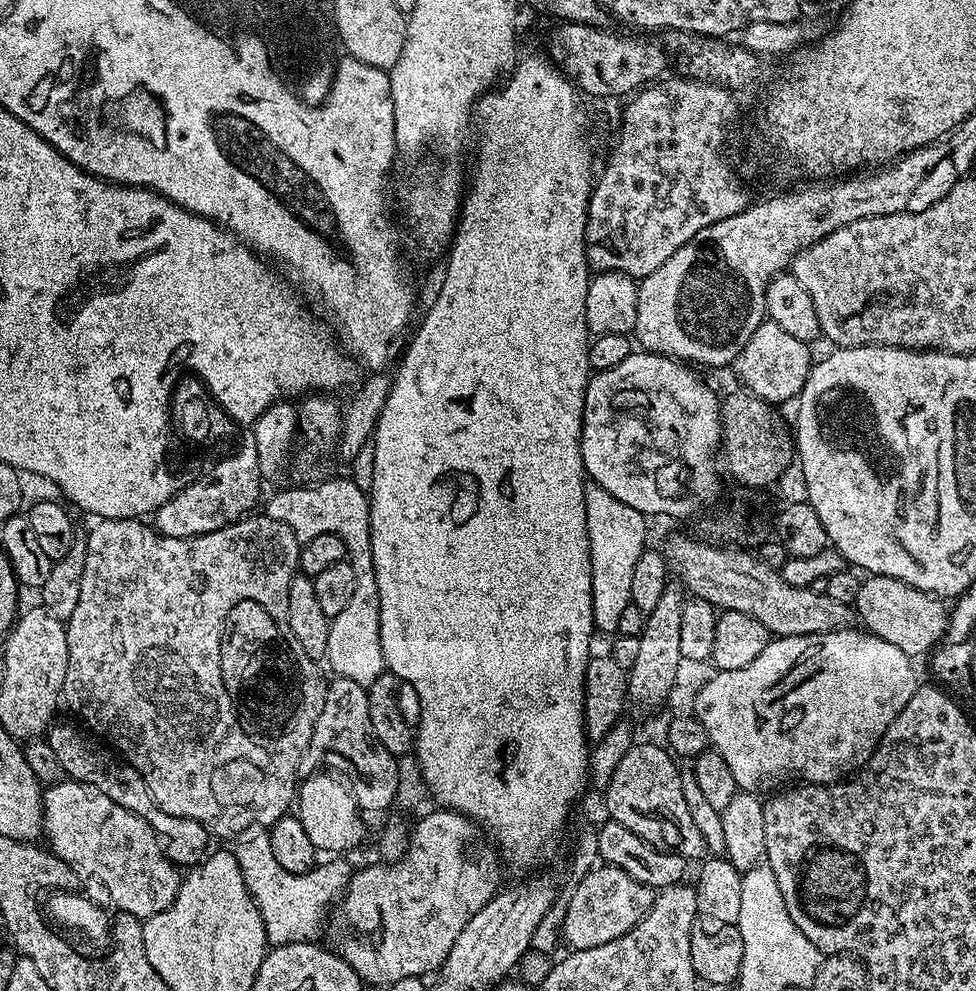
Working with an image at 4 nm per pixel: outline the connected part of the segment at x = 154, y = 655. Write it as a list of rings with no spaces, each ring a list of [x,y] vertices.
[[[249,514],[249,515],[247,515],[247,516],[245,516],[245,517],[243,517],[243,518],[241,518],[241,519],[238,519],[238,520],[236,520],[236,521],[235,521],[235,522],[234,522],[234,523],[233,523],[233,524],[227,524],[227,525],[226,525],[226,526],[222,526],[222,530],[214,530],[214,531],[213,531],[213,532],[211,532],[211,533],[210,533],[210,534],[198,534],[198,535],[197,535],[197,536],[191,536],[191,537],[190,537],[190,538],[170,538],[170,537],[169,537],[169,536],[164,536],[164,535],[162,535],[162,533],[161,533],[161,532],[158,532],[158,531],[156,531],[156,529],[155,529],[155,527],[152,527],[152,526],[149,526],[149,525],[148,525],[148,528],[147,528],[147,526],[146,526],[146,525],[144,525],[144,523],[145,523],[145,521],[144,521],[144,520],[143,520],[143,519],[140,519],[140,518],[137,518],[137,519],[134,519],[134,520],[101,520],[101,519],[97,519],[97,520],[96,520],[96,521],[95,521],[95,523],[93,523],[93,524],[96,524],[96,525],[94,525],[94,526],[93,526],[93,528],[92,528],[92,533],[90,533],[90,534],[88,534],[88,533],[87,533],[87,536],[86,536],[86,539],[87,539],[87,542],[88,542],[88,549],[87,549],[87,550],[86,550],[86,570],[82,570],[82,591],[80,591],[80,593],[79,593],[79,594],[78,594],[78,606],[74,606],[74,614],[70,614],[70,618],[69,618],[69,619],[68,619],[68,621],[66,621],[66,627],[67,627],[67,629],[68,629],[68,633],[67,633],[67,634],[66,634],[66,646],[67,646],[67,647],[68,647],[68,661],[67,661],[67,662],[66,662],[66,678],[65,678],[65,679],[64,679],[64,690],[63,690],[63,693],[62,693],[62,700],[63,700],[63,703],[64,703],[64,704],[65,704],[65,705],[66,705],[66,704],[67,704],[67,703],[68,703],[68,708],[69,708],[69,710],[70,710],[70,711],[72,711],[72,712],[73,712],[73,714],[74,714],[74,715],[76,715],[76,716],[77,716],[77,718],[78,718],[78,719],[80,719],[80,720],[81,720],[81,722],[80,722],[80,721],[79,721],[79,723],[80,723],[80,724],[81,724],[81,725],[83,725],[83,727],[84,727],[84,728],[85,728],[85,729],[87,729],[87,731],[88,731],[88,732],[89,732],[89,733],[92,733],[92,734],[95,734],[95,735],[96,735],[96,736],[97,736],[97,737],[100,737],[100,736],[105,736],[105,738],[104,738],[104,737],[100,737],[100,738],[103,738],[103,739],[104,739],[104,740],[105,740],[105,741],[107,741],[107,743],[108,743],[108,744],[109,744],[109,745],[111,745],[111,747],[112,747],[112,748],[113,748],[113,749],[115,749],[115,751],[116,751],[116,752],[117,752],[117,753],[119,753],[119,755],[121,755],[121,756],[123,756],[123,757],[124,757],[124,759],[125,759],[125,760],[127,760],[127,762],[128,762],[128,764],[129,764],[129,765],[130,765],[130,766],[134,766],[134,770],[138,770],[138,774],[142,774],[142,778],[143,778],[143,779],[144,779],[144,781],[145,781],[145,782],[146,782],[146,786],[147,786],[147,787],[148,787],[148,789],[149,789],[149,790],[150,790],[150,794],[151,794],[151,795],[152,795],[152,797],[153,797],[153,798],[154,798],[154,802],[155,802],[155,803],[156,803],[156,804],[157,804],[157,806],[158,806],[158,807],[159,807],[159,808],[161,808],[161,809],[162,809],[162,810],[166,810],[166,814],[174,814],[174,815],[175,815],[175,816],[181,816],[181,817],[182,817],[182,818],[194,818],[194,822],[202,822],[202,823],[203,823],[203,824],[204,824],[204,826],[205,826],[205,828],[207,828],[207,829],[208,829],[208,831],[209,831],[209,833],[211,833],[211,835],[212,835],[212,836],[213,836],[213,837],[216,837],[216,836],[236,836],[236,835],[237,835],[237,836],[236,836],[236,837],[239,837],[239,836],[240,836],[240,835],[241,835],[241,834],[244,834],[244,833],[240,833],[240,834],[239,834],[239,832],[244,832],[244,831],[246,831],[246,830],[247,830],[247,828],[248,828],[248,827],[250,827],[250,826],[251,826],[251,824],[264,824],[264,825],[263,825],[263,826],[271,826],[271,825],[272,825],[272,823],[274,823],[274,821],[276,821],[276,820],[281,820],[281,819],[282,819],[282,818],[283,818],[283,816],[285,816],[285,815],[286,815],[286,813],[287,813],[287,812],[288,812],[288,811],[289,811],[289,809],[291,809],[291,808],[292,808],[292,807],[293,807],[293,804],[294,804],[294,801],[295,801],[295,800],[296,800],[296,799],[297,799],[297,791],[298,791],[298,784],[297,784],[297,783],[295,783],[295,782],[294,782],[294,781],[293,781],[293,780],[292,780],[292,768],[288,768],[288,764],[284,764],[284,754],[281,754],[281,753],[280,753],[280,752],[279,752],[279,751],[277,751],[277,752],[271,752],[271,750],[270,750],[270,749],[268,749],[268,748],[263,748],[263,746],[262,746],[262,745],[260,745],[260,744],[263,744],[263,743],[260,743],[260,742],[257,742],[257,741],[256,741],[256,740],[255,740],[255,739],[253,739],[253,737],[251,737],[251,736],[249,736],[249,735],[248,735],[248,733],[247,733],[247,732],[245,732],[245,731],[244,731],[244,728],[243,728],[243,726],[241,726],[241,724],[240,724],[240,720],[239,720],[239,718],[238,718],[238,717],[236,717],[236,708],[235,708],[235,706],[233,706],[233,704],[232,704],[232,699],[231,699],[231,698],[230,698],[230,694],[229,694],[229,693],[228,693],[228,691],[227,691],[227,690],[226,690],[226,686],[225,686],[225,685],[224,685],[224,683],[223,683],[223,682],[222,682],[222,662],[221,662],[221,661],[220,661],[220,651],[221,651],[221,650],[222,650],[222,634],[223,634],[223,633],[224,633],[224,623],[225,623],[225,622],[226,622],[226,618],[227,618],[227,617],[228,617],[228,615],[229,615],[229,614],[230,614],[230,610],[234,610],[234,606],[235,606],[235,605],[236,605],[236,604],[237,604],[237,603],[238,603],[238,601],[240,601],[240,600],[253,600],[253,601],[254,601],[254,602],[258,602],[258,603],[259,603],[259,604],[261,604],[261,606],[262,606],[262,607],[263,607],[263,608],[264,608],[264,609],[265,609],[265,610],[266,610],[266,614],[270,614],[270,618],[274,618],[274,622],[275,622],[275,623],[276,623],[276,624],[278,624],[278,625],[279,625],[279,626],[280,626],[280,632],[281,632],[281,633],[282,633],[282,635],[283,635],[283,636],[285,636],[285,637],[286,637],[286,638],[288,638],[288,637],[290,637],[290,622],[289,622],[289,621],[288,621],[288,619],[287,619],[287,618],[286,618],[286,614],[287,614],[287,612],[288,612],[288,607],[289,607],[289,603],[290,603],[290,582],[291,582],[291,581],[292,581],[292,579],[294,579],[294,577],[295,577],[295,576],[297,576],[297,574],[298,574],[298,569],[299,569],[299,567],[300,567],[300,546],[301,546],[301,543],[302,543],[302,542],[301,542],[301,540],[299,540],[299,539],[298,539],[298,538],[297,538],[297,537],[296,537],[296,535],[295,535],[295,534],[294,534],[294,530],[290,530],[290,526],[286,526],[286,522],[278,522],[278,521],[277,521],[277,520],[275,520],[275,519],[274,519],[274,518],[270,518],[270,517],[269,517],[269,516],[268,516],[268,515],[267,515],[267,514],[260,514],[260,516],[256,516],[256,515],[257,515],[257,514]]]

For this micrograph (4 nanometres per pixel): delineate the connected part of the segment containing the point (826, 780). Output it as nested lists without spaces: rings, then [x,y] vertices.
[[[856,626],[835,628],[822,634],[777,636],[769,639],[766,650],[762,650],[762,654],[758,654],[758,658],[754,658],[754,662],[750,662],[750,666],[742,666],[742,670],[713,674],[706,682],[706,686],[702,686],[701,692],[697,696],[694,715],[700,719],[702,726],[706,726],[709,745],[718,754],[722,754],[726,766],[730,766],[730,774],[734,774],[737,789],[760,794],[763,793],[763,788],[776,790],[789,782],[835,784],[859,772],[864,767],[865,762],[874,754],[882,734],[886,734],[890,722],[894,722],[894,718],[898,718],[898,714],[904,709],[906,702],[910,702],[910,698],[918,687],[916,672],[912,669],[912,664],[914,664],[913,657],[898,650],[898,646],[890,646],[890,642],[873,636],[871,632],[861,630]]]

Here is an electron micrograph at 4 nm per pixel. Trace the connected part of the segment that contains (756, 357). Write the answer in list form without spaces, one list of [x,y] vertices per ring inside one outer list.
[[[765,319],[764,323],[758,326],[758,330],[750,334],[750,342],[742,346],[736,359],[734,371],[740,379],[739,387],[773,406],[780,406],[783,400],[795,401],[814,363],[814,356],[808,351],[809,345],[786,334],[786,330],[782,330],[782,326],[778,326],[772,320]]]

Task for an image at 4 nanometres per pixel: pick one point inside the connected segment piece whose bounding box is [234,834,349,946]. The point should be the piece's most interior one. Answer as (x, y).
(293, 906)

